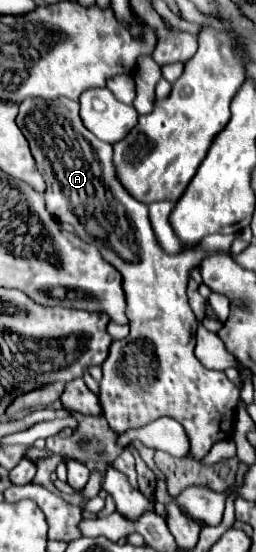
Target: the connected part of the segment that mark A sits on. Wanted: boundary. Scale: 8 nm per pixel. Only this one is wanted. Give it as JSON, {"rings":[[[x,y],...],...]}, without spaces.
{"rings":[[[26,98],[20,104],[20,114],[16,118],[22,134],[28,138],[32,154],[36,156],[36,164],[40,174],[46,180],[46,210],[58,220],[74,226],[74,232],[88,244],[96,246],[106,262],[110,262],[122,274],[122,288],[126,296],[126,314],[130,322],[130,336],[124,340],[114,340],[110,346],[110,356],[102,364],[104,378],[100,382],[100,402],[106,414],[108,424],[118,434],[146,426],[162,416],[170,416],[178,420],[188,438],[190,452],[188,458],[202,460],[212,444],[220,440],[228,440],[234,434],[236,406],[240,400],[240,390],[232,380],[226,378],[224,372],[208,370],[194,356],[196,346],[196,316],[188,306],[186,286],[190,278],[190,270],[200,262],[200,256],[222,250],[230,252],[230,246],[236,236],[206,236],[194,250],[178,254],[166,254],[152,230],[148,220],[148,206],[138,202],[124,190],[118,180],[116,166],[112,162],[112,144],[98,140],[90,130],[84,128],[78,116],[78,102],[60,98],[56,102],[46,102],[42,98]]]}

